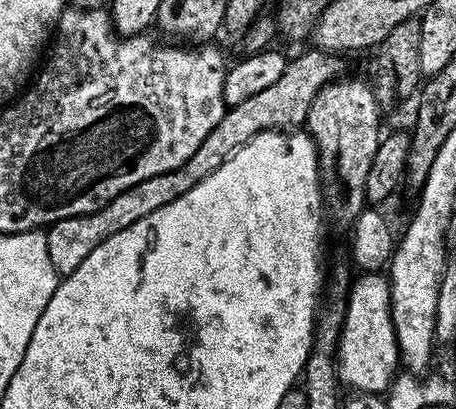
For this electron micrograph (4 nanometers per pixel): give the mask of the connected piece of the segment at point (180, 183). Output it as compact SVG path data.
M308 49L304 55L292 58L287 64L285 73L269 89L249 97L249 101L241 101L241 105L228 107L224 111L221 121L213 125L213 133L201 141L197 153L189 157L185 165L173 169L169 173L157 173L157 177L145 177L145 181L137 181L125 193L117 193L113 201L109 201L101 209L97 209L88 215L77 217L65 217L61 221L50 224L46 228L47 244L49 245L49 261L53 261L53 269L60 277L73 273L101 241L109 241L113 233L121 233L121 229L129 229L141 217L149 217L149 213L157 213L161 205L169 205L169 201L177 201L181 193L189 193L197 181L209 177L213 169L217 169L231 156L239 147L244 147L255 135L262 131L273 131L276 129L295 129L306 124L309 105L313 97L326 85L340 78L339 71L340 56L326 51Z

